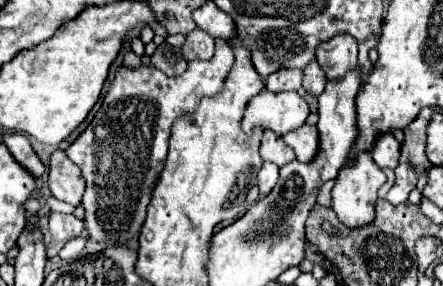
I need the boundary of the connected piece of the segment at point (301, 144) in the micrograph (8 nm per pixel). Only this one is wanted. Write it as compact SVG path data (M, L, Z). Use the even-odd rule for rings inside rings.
M303 125L295 131L289 131L283 141L295 151L299 161L309 161L309 157L313 157L313 149L317 149L317 127Z

